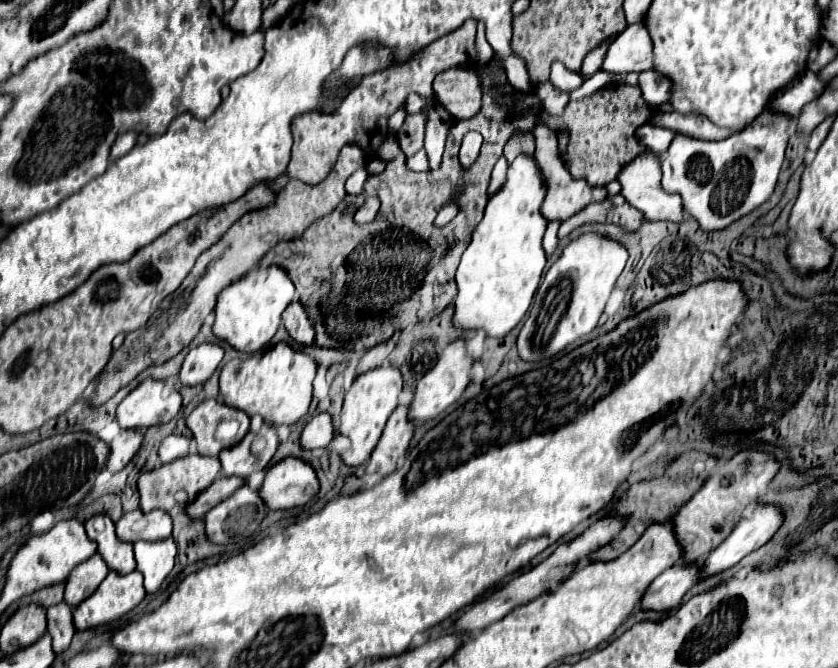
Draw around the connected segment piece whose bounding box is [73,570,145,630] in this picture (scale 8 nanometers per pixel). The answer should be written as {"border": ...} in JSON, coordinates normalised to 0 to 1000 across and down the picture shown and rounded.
{"border":[[[132,853],[128,859],[128,868],[118,874],[113,889],[89,910],[87,916],[89,940],[106,943],[118,934],[140,928],[149,922],[154,913],[159,913],[171,895],[173,895],[171,862],[163,853],[152,862],[144,862],[142,856]]]}

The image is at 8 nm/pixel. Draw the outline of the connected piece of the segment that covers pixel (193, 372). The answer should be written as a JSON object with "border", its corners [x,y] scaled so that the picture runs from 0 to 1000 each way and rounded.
{"border":[[[237,515],[235,521],[228,521],[214,557],[216,575],[233,578],[247,572],[249,563],[264,545],[264,539],[266,539],[266,521],[261,515]]]}

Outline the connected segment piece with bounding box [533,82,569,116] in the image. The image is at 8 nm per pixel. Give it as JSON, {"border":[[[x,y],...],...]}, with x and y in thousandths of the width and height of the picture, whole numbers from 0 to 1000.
{"border":[[[655,123],[641,129],[636,138],[638,138],[638,144],[643,144],[643,147],[648,150],[650,168],[658,168],[658,174],[669,174],[669,171],[672,171],[672,162],[674,162],[677,153],[679,153],[679,144],[662,138]]]}

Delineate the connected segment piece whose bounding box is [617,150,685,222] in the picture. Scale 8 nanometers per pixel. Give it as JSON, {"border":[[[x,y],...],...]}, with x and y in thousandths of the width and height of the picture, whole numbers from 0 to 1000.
{"border":[[[770,225],[765,228],[753,246],[746,246],[736,263],[741,275],[741,290],[748,296],[753,308],[758,308],[772,329],[801,329],[801,332],[813,332],[817,326],[813,296],[808,290],[798,290],[786,278],[789,269],[789,251],[786,251],[786,237],[777,228]]]}

